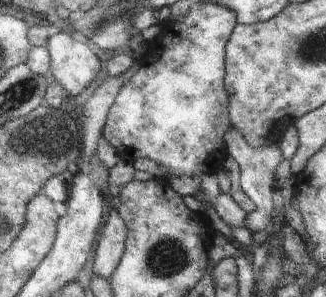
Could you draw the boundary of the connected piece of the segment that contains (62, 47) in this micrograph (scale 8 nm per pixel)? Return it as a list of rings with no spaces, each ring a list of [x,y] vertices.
[[[68,31],[53,33],[45,46],[50,53],[50,75],[57,80],[69,100],[79,103],[79,93],[95,79],[101,69],[95,53]]]

